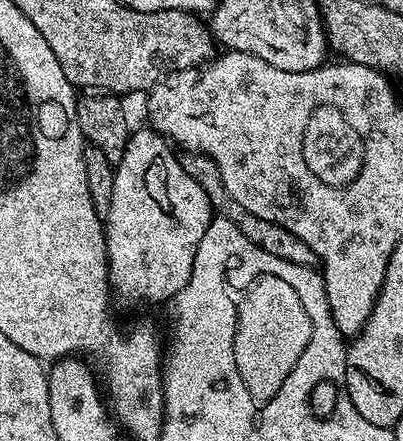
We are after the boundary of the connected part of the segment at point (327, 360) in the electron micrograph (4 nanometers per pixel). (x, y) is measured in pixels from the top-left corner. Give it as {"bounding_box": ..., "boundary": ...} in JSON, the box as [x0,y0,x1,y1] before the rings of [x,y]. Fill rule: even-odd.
{"bounding_box":[261,265,348,401],"boundary":[[[283,265],[282,267],[270,268],[264,267],[261,273],[268,273],[268,275],[274,275],[280,279],[280,275],[292,285],[296,285],[296,289],[300,290],[300,303],[302,307],[306,309],[306,313],[312,319],[314,323],[314,339],[310,343],[310,347],[302,353],[302,359],[298,361],[294,373],[290,375],[288,379],[288,371],[284,373],[278,389],[270,395],[270,397],[264,397],[264,399],[272,399],[272,401],[278,401],[280,395],[282,395],[282,389],[286,383],[298,383],[298,387],[306,387],[307,391],[313,394],[318,389],[317,385],[322,385],[325,381],[338,381],[341,382],[346,375],[346,351],[348,348],[347,342],[344,340],[342,332],[336,327],[336,323],[332,319],[332,311],[328,307],[328,299],[326,298],[325,288],[320,287],[317,280],[309,281],[308,278],[303,277],[303,266],[300,265]],[[340,347],[340,349],[338,349]]]}

